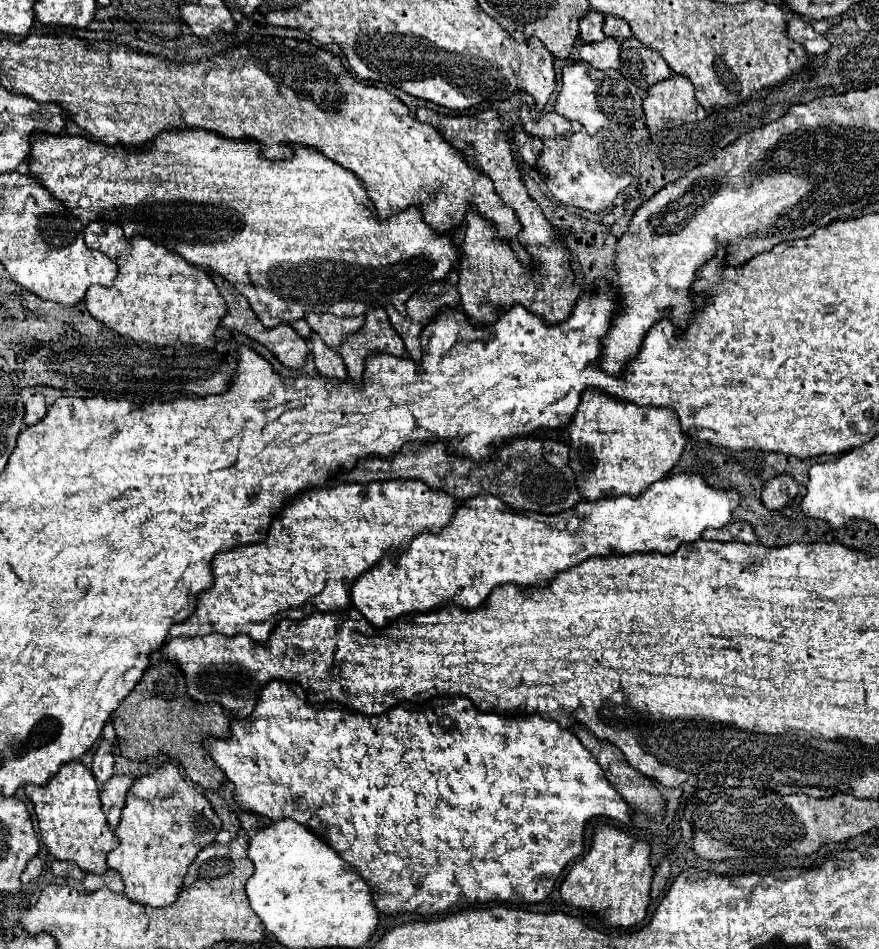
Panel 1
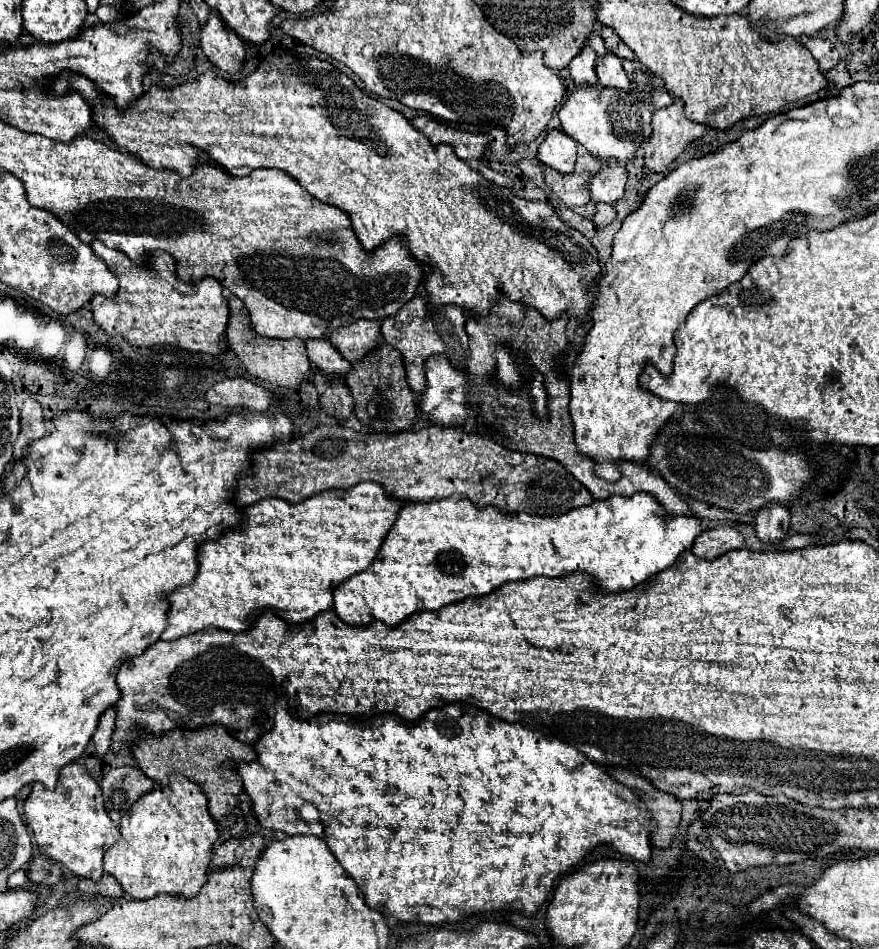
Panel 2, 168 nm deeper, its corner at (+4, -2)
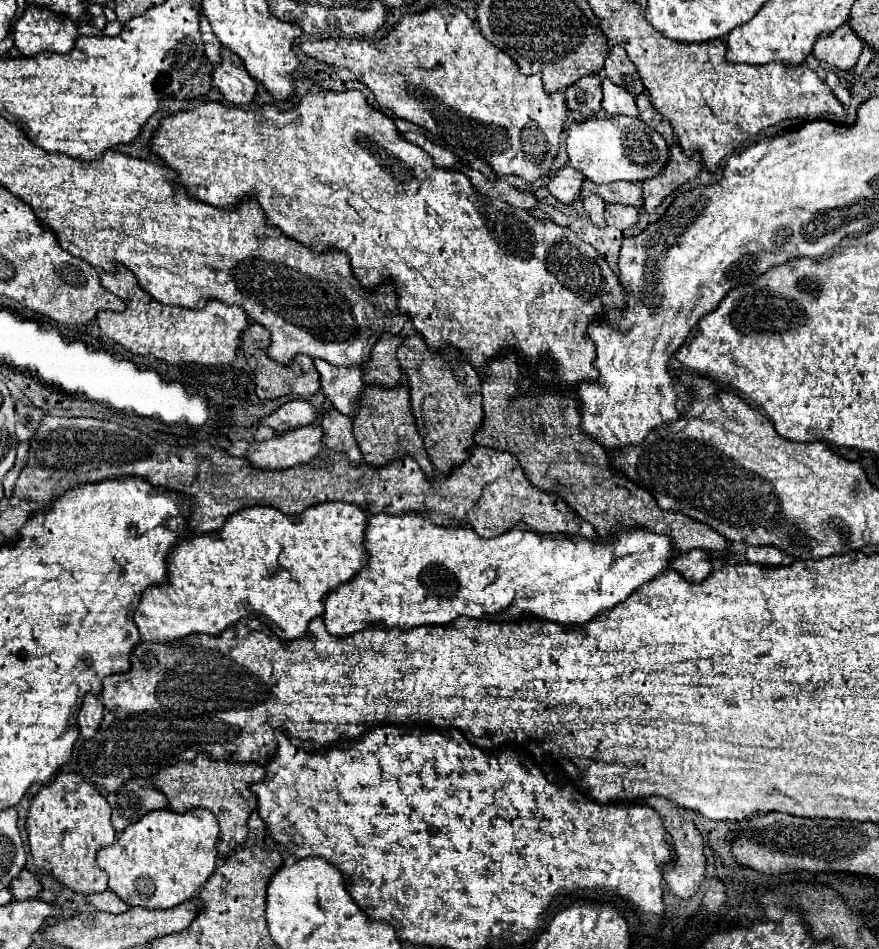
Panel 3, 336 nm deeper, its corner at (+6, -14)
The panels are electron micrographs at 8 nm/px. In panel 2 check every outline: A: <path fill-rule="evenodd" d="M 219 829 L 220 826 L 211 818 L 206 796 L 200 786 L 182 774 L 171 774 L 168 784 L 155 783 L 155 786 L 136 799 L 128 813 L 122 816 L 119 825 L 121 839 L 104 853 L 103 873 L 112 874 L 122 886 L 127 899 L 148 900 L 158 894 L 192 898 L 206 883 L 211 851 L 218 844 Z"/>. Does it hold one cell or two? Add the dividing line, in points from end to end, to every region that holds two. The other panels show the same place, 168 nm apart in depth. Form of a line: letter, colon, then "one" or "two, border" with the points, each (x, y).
A: one

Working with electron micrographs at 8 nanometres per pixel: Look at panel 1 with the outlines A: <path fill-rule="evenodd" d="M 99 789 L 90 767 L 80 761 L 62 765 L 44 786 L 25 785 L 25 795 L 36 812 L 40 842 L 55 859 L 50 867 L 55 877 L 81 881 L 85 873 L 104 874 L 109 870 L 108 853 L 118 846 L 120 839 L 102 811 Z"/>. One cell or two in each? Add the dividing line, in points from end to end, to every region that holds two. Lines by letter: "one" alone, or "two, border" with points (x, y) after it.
A: two, border (55, 859), (73, 861), (84, 873)

